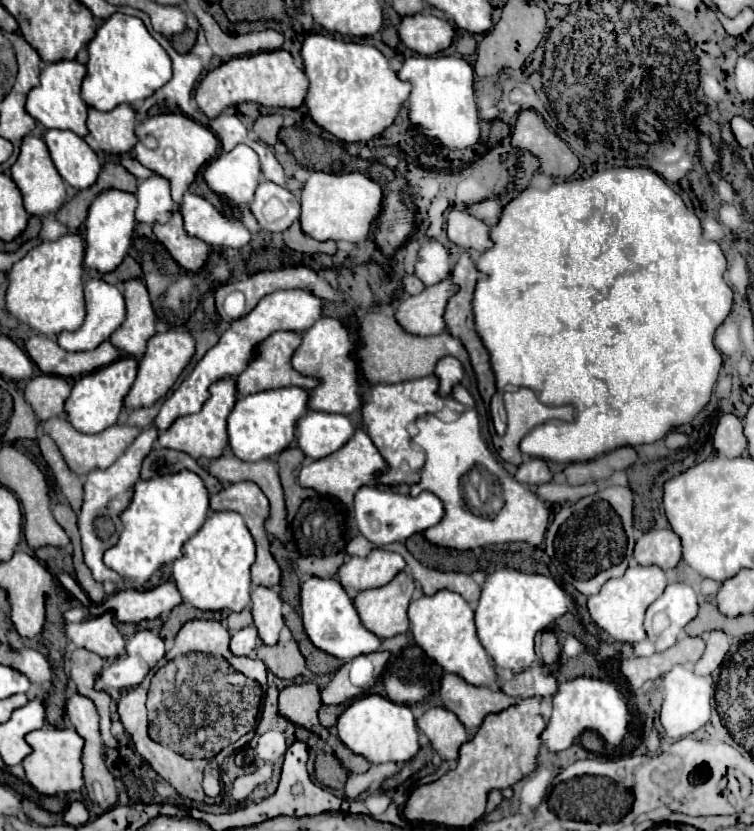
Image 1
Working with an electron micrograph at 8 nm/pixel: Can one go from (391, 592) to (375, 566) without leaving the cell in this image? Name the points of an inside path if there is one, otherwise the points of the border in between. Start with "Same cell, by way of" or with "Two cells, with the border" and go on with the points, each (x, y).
Two cells, with the border (352, 597), (360, 591), (383, 587), (386, 583), (390, 583), (400, 571), (407, 571)

